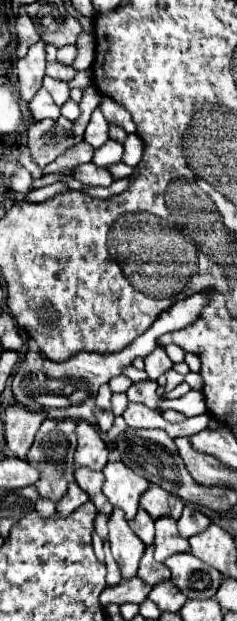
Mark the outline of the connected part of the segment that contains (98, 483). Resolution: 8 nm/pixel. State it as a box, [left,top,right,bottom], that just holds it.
[75,468,113,514]

